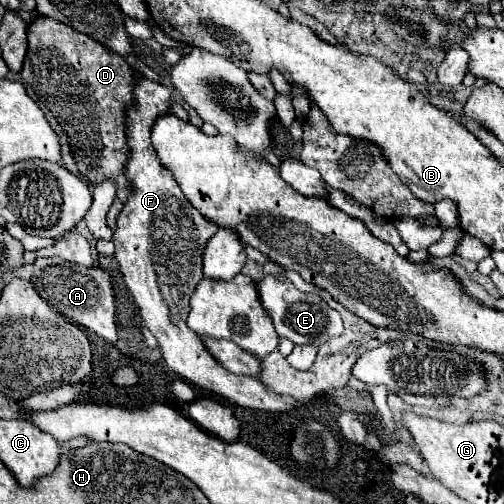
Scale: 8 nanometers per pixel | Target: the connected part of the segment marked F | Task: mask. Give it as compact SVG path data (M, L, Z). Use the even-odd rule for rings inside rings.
M135 72L133 104L125 112L125 138L129 146L125 178L131 184L131 190L129 200L117 216L117 228L111 240L115 244L115 260L123 274L123 282L139 306L145 326L157 338L169 370L243 408L265 412L291 410L291 406L285 404L279 394L269 392L261 380L237 376L225 370L205 350L201 336L189 330L185 322L189 314L189 298L203 280L201 254L205 252L205 242L209 242L219 226L215 222L207 222L207 218L193 208L187 198L183 198L177 180L173 180L169 170L161 166L157 152L153 152L151 128L159 116L171 112L171 102L173 94L167 86L151 82L141 72Z

